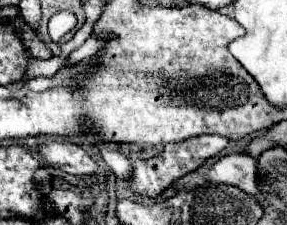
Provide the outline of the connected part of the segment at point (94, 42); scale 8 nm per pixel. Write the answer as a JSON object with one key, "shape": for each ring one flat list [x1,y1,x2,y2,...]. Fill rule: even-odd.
{"shape":[[91,33,91,37,79,47,75,49,71,55,69,55,69,61,73,63,79,63,79,61,85,61,85,59,91,59,93,55,97,55,97,51,103,49,103,37,95,37,95,33]]}

